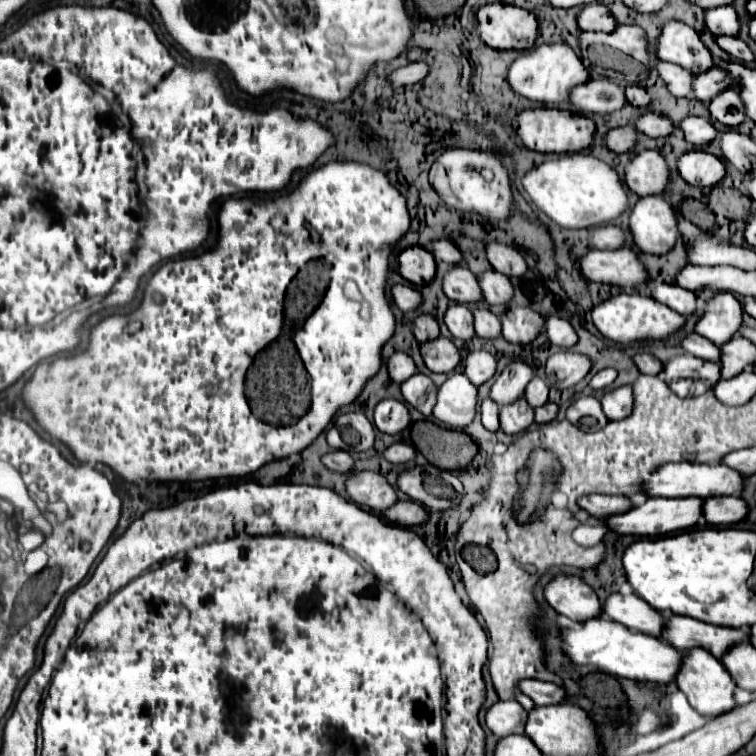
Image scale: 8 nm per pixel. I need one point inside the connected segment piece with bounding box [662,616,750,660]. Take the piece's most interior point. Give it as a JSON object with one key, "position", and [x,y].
{"position":[683,632]}

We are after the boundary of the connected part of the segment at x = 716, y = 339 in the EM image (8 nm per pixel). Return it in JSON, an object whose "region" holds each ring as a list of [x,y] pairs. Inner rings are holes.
{"region":[[[720,292],[708,302],[706,312],[696,324],[696,332],[712,340],[716,346],[720,346],[732,340],[732,336],[738,332],[740,326],[742,326],[742,304],[728,292]]]}

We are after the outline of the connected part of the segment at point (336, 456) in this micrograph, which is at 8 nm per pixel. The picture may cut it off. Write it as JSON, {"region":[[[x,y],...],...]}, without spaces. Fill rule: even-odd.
{"region":[[[336,450],[336,452],[326,454],[322,458],[322,462],[324,462],[324,466],[328,470],[340,472],[340,474],[346,474],[346,472],[350,472],[354,468],[354,458],[348,452],[344,452],[344,450]]]}

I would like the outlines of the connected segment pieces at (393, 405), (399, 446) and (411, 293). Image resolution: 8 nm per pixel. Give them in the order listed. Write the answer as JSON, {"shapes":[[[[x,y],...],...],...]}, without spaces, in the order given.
{"shapes":[[[[386,398],[374,410],[374,424],[380,432],[394,436],[410,426],[410,412],[402,402]]],[[[394,442],[386,452],[384,452],[386,460],[392,464],[408,464],[410,460],[414,460],[416,450],[414,446],[408,446],[404,442]]],[[[400,284],[394,286],[392,298],[402,312],[412,312],[412,310],[418,310],[422,306],[422,294],[412,286],[400,286]]]]}

